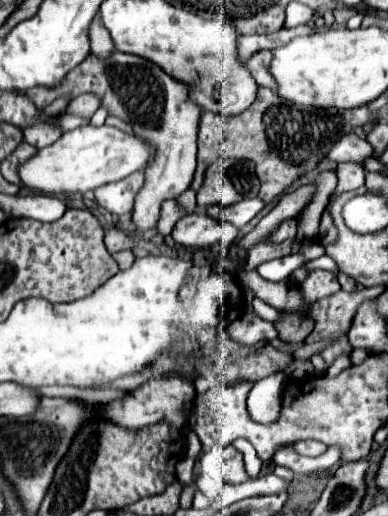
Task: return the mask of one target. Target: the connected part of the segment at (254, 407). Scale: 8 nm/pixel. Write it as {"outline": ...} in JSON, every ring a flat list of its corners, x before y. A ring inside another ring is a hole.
{"outline":[[274,373,254,385,248,397,248,411,254,421,272,423,278,417,284,379,286,379,284,373]]}

